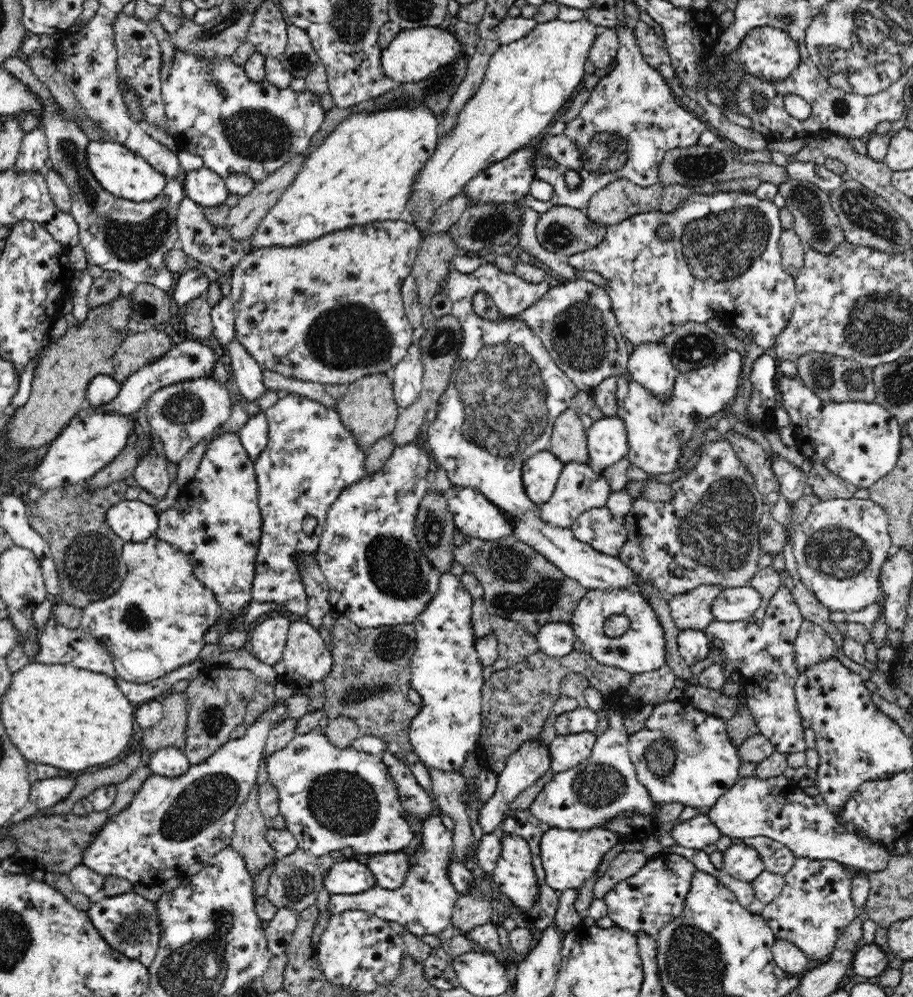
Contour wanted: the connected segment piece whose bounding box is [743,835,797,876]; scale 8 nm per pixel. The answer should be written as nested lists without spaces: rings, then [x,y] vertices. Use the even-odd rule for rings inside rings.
[[[756,835],[743,840],[760,853],[765,864],[765,870],[784,876],[793,866],[797,856],[784,845],[766,835]]]

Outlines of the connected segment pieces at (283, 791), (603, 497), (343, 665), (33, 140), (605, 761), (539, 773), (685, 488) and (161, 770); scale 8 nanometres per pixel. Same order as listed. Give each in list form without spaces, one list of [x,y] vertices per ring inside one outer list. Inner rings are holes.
[[[320,729],[297,735],[285,748],[267,758],[268,781],[278,791],[279,810],[298,846],[320,857],[342,848],[352,848],[354,856],[363,858],[386,852],[401,851],[421,833],[424,820],[411,818],[401,805],[396,783],[379,755],[360,752],[352,748],[340,749]]]
[[[570,461],[563,463],[562,472],[558,477],[552,496],[544,504],[537,504],[535,513],[546,524],[558,528],[569,528],[572,522],[584,512],[590,509],[606,508],[606,501],[610,494],[612,494],[612,490],[608,479],[604,478],[604,473],[594,471],[588,463],[582,464],[578,461]]]
[[[337,615],[331,629],[334,667],[332,673],[324,680],[326,701],[323,709],[328,719],[345,716],[355,720],[362,735],[380,738],[388,744],[396,742],[404,752],[412,752],[409,740],[410,724],[414,716],[420,712],[420,705],[408,699],[408,689],[411,688],[410,664],[416,648],[416,628],[414,624],[398,624],[380,628],[360,628],[348,617]]]
[[[42,127],[25,134],[13,169],[18,173],[46,172],[49,160],[46,134]]]
[[[608,710],[606,714],[609,722],[609,728],[597,737],[597,742],[590,753],[590,756],[584,761],[566,769],[564,772],[557,772],[540,791],[538,796],[529,805],[529,811],[534,818],[546,822],[554,828],[570,830],[590,830],[590,828],[600,828],[606,822],[614,818],[630,818],[634,814],[645,814],[645,816],[655,817],[660,810],[660,805],[652,803],[652,797],[648,789],[636,778],[636,769],[630,759],[628,751],[629,734],[626,731],[620,712]]]
[[[534,738],[530,742],[524,742],[520,748],[510,754],[505,767],[498,774],[496,792],[488,798],[478,816],[484,834],[493,833],[496,828],[500,828],[503,812],[510,806],[510,803],[520,792],[524,792],[528,786],[532,786],[538,778],[542,778],[550,770],[550,751],[548,749],[549,746],[542,746],[541,742]]]
[[[724,438],[707,441],[696,466],[669,485],[669,501],[638,497],[622,518],[627,539],[620,549],[620,560],[634,569],[641,580],[654,584],[667,597],[688,593],[705,584],[718,585],[721,590],[748,585],[758,571],[758,559],[762,555],[758,525],[768,508],[752,473],[738,458],[732,445]]]
[[[172,746],[162,748],[157,752],[146,755],[145,764],[154,775],[162,776],[182,776],[188,772],[191,764],[188,757],[183,753],[184,750],[178,750]]]

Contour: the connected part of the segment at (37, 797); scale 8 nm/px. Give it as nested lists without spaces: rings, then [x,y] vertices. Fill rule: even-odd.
[[[58,776],[50,780],[36,782],[30,792],[30,802],[36,804],[38,809],[50,808],[62,802],[74,790],[74,776]]]

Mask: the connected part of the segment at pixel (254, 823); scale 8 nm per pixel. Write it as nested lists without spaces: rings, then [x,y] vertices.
[[[255,783],[239,808],[234,834],[231,836],[231,847],[244,859],[247,871],[253,876],[280,858],[266,840],[268,826],[258,804],[258,789]]]

